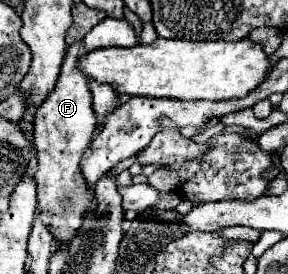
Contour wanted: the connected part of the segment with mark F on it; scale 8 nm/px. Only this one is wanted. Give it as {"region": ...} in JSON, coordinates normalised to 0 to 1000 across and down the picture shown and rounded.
{"region":[[[250,161],[236,175],[194,321],[167,343],[118,431],[118,540],[132,555],[132,613],[118,635],[132,664],[125,730],[139,781],[153,781],[153,803],[167,803],[153,825],[167,825],[194,898],[222,898],[222,883],[243,883],[264,854],[278,854],[285,788],[313,766],[326,774],[340,752],[326,686],[306,679],[278,628],[278,577],[319,526],[333,474],[347,482],[354,460],[319,409],[319,336],[306,321],[306,285],[264,255],[271,182],[278,161]]]}

